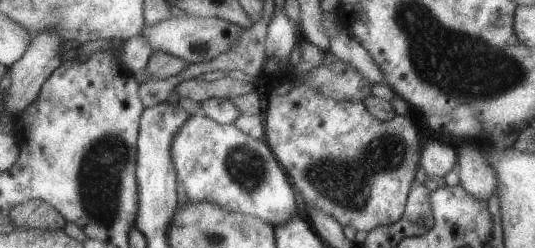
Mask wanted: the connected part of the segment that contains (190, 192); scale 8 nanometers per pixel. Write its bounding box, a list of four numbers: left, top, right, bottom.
[172,113,302,227]

